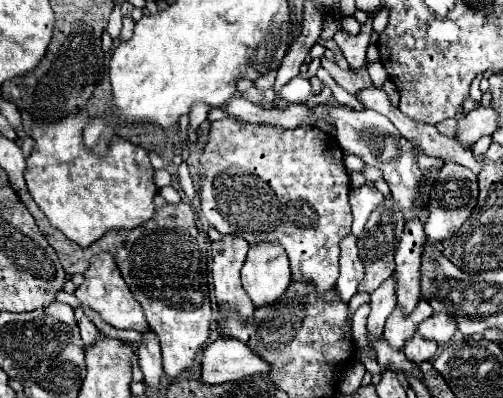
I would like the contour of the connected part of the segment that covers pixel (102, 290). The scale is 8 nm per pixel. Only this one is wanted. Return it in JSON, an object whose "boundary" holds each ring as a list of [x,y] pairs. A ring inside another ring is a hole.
{"boundary":[[[102,252],[98,256],[92,256],[90,268],[88,272],[84,272],[84,284],[74,292],[76,298],[88,306],[90,310],[94,310],[96,314],[100,314],[100,318],[108,324],[112,324],[114,328],[124,328],[124,330],[138,330],[142,334],[148,332],[148,322],[144,318],[144,312],[140,308],[140,304],[132,298],[130,288],[126,286],[114,258],[108,252]]]}

